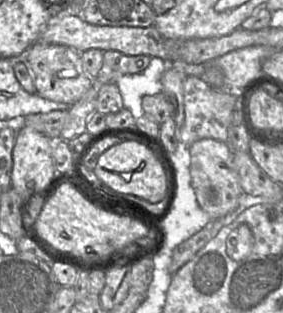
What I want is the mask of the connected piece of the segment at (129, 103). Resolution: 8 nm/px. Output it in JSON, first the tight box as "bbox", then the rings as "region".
{"bbox":[116,57,169,121],"region":[[[151,57],[149,66],[138,74],[125,74],[116,81],[123,98],[123,108],[129,110],[135,121],[142,115],[142,98],[162,92],[161,76],[169,63],[160,57]]]}

